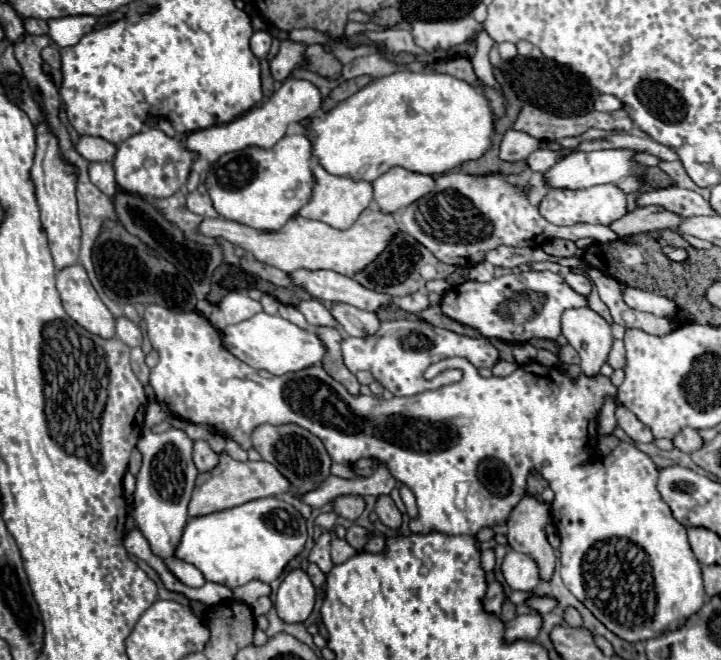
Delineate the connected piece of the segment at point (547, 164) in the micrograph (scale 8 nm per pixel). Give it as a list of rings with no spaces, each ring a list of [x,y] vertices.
[[[536,149],[530,157],[528,157],[528,165],[530,171],[548,171],[554,163],[556,163],[558,155],[550,149]]]

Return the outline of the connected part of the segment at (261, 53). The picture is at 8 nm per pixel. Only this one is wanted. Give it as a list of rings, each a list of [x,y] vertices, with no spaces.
[[[256,31],[252,37],[250,37],[250,49],[252,53],[258,57],[258,59],[264,59],[270,51],[272,44],[272,37],[267,31]]]

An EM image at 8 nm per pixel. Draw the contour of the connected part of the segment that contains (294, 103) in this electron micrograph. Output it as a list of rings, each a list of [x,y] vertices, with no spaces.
[[[288,77],[278,91],[272,93],[272,97],[250,109],[248,113],[244,113],[242,117],[230,121],[230,123],[224,123],[224,125],[216,125],[216,127],[208,127],[208,129],[202,129],[202,131],[196,131],[192,133],[188,139],[186,139],[186,147],[190,151],[196,151],[200,157],[208,159],[210,163],[216,161],[220,155],[228,153],[228,151],[240,151],[244,147],[274,147],[286,133],[286,127],[290,123],[296,123],[296,121],[302,121],[306,117],[312,117],[318,113],[320,109],[320,103],[322,103],[322,95],[318,91],[318,87],[306,79],[296,79],[296,77]]]

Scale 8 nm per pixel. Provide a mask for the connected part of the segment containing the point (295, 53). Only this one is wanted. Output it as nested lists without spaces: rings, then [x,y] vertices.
[[[282,41],[278,55],[270,61],[270,73],[276,81],[284,81],[296,67],[304,63],[302,53],[304,53],[304,43],[292,43],[292,41]]]

